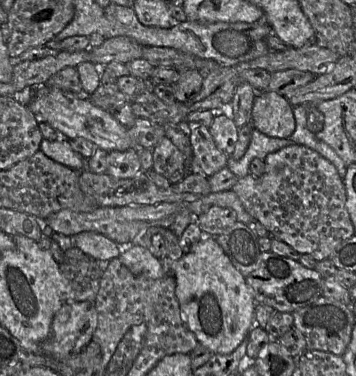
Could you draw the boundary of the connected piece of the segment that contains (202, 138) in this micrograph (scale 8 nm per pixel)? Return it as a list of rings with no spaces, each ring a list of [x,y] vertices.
[[[186,123],[189,141],[196,160],[196,168],[210,177],[227,167],[228,157],[216,146],[209,128],[198,123]]]

